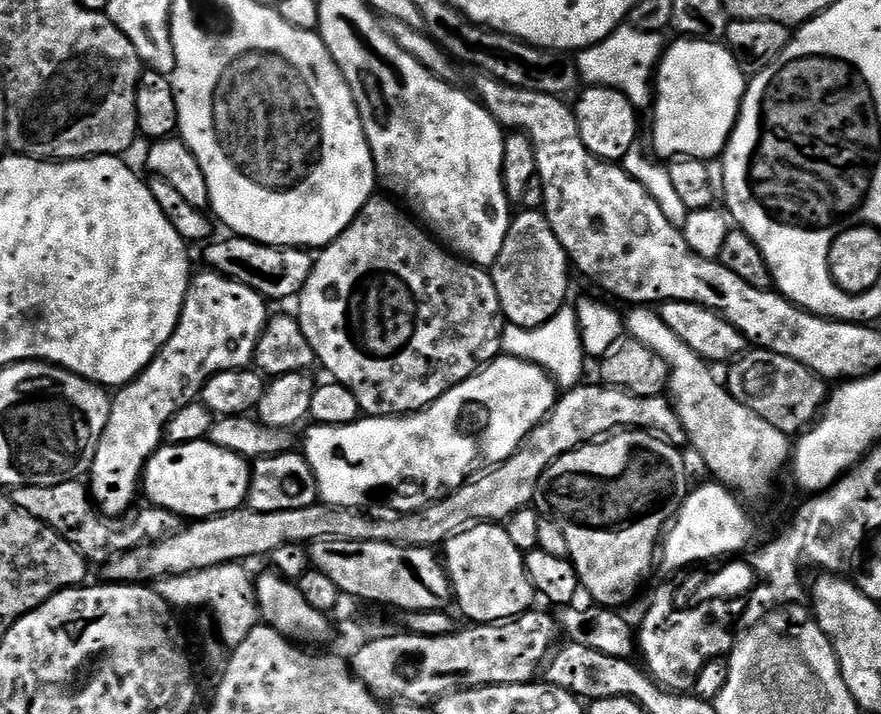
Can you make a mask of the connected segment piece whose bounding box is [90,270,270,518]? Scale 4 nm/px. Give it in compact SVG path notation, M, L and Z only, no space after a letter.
M203 271L191 277L174 334L156 357L111 397L110 418L106 430L102 430L90 473L93 501L105 516L123 517L135 502L136 492L138 496L142 488L144 467L161 447L170 418L182 406L193 403L214 374L253 363L258 338L268 325L269 301L250 286L242 286L242 282Z

